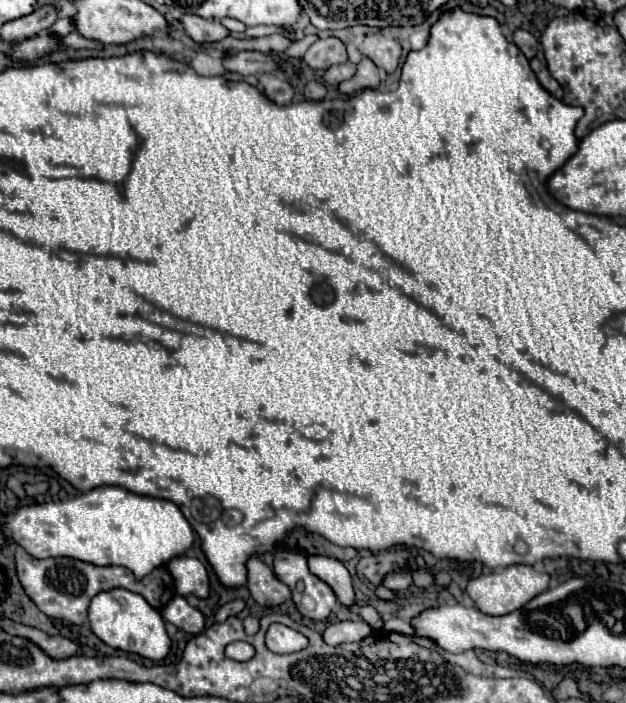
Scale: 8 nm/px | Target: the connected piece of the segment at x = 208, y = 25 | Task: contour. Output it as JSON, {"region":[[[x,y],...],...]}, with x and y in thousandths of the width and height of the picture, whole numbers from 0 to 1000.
{"region":[[[292,21],[289,38],[315,61],[340,61],[340,58],[353,58],[353,55],[366,53],[363,38],[356,38],[350,30],[324,27],[324,24],[315,24],[315,21]]]}

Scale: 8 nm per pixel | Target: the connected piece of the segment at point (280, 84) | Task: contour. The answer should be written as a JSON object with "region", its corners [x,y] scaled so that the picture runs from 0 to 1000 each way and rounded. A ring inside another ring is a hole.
{"region":[[[414,107],[414,121],[423,135],[436,141],[442,149],[458,149],[468,141],[468,121],[458,112],[446,112],[442,107]]]}

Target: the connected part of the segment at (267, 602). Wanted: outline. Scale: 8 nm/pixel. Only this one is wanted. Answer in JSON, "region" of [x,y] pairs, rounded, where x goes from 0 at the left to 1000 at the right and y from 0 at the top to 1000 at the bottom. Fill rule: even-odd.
{"region":[[[401,792],[395,798],[395,812],[398,844],[417,863],[442,863],[465,852],[465,838],[449,829],[414,792]]]}

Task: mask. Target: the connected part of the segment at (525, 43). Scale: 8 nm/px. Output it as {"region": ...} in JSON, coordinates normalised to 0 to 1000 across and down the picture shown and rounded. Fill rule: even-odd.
{"region":[[[826,41],[826,44],[819,47],[819,61],[835,73],[835,78],[839,78],[842,84],[851,84],[855,75],[858,75],[858,67],[861,67],[858,55],[855,55],[848,47],[835,44],[835,41]]]}

